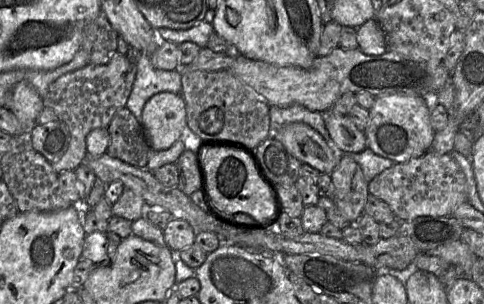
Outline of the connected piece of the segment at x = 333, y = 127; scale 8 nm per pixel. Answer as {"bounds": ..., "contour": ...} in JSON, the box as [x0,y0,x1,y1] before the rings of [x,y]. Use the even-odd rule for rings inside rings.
{"bounds":[323,113,366,153],"contour":[[[323,113],[331,139],[344,152],[360,153],[366,149],[366,136],[348,116]]]}

